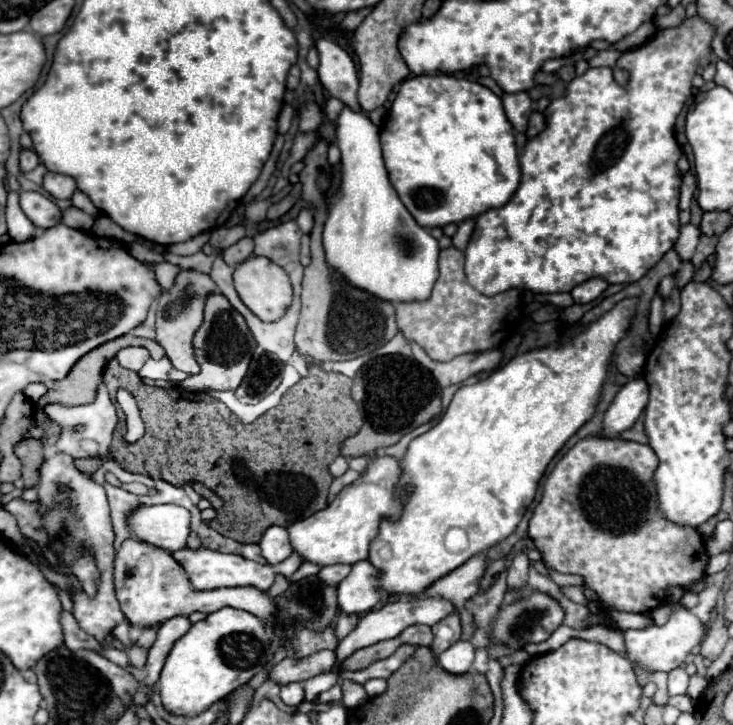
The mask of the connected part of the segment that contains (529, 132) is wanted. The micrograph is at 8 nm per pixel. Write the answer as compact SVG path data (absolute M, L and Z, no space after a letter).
M534 111L534 113L530 115L530 123L528 123L528 129L526 129L526 137L532 139L532 137L536 137L542 129L544 129L544 115L538 113L538 111Z

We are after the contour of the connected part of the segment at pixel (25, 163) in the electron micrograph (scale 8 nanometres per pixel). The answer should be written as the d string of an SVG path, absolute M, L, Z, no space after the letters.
M30 149L20 151L20 171L22 173L28 173L28 171L36 169L38 163L40 163L40 159L38 159L38 155L34 151L30 151Z

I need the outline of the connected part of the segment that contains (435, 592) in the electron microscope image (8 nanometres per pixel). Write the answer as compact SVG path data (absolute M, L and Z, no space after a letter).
M484 553L474 555L458 569L434 581L420 597L442 597L450 601L456 609L462 609L464 603L478 593L478 583L484 575L484 559Z

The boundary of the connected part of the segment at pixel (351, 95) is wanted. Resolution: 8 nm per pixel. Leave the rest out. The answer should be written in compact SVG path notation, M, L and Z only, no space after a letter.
M320 39L316 43L316 49L320 55L320 65L318 65L320 83L328 89L332 97L340 99L344 105L360 109L356 101L358 73L350 55L330 39Z

